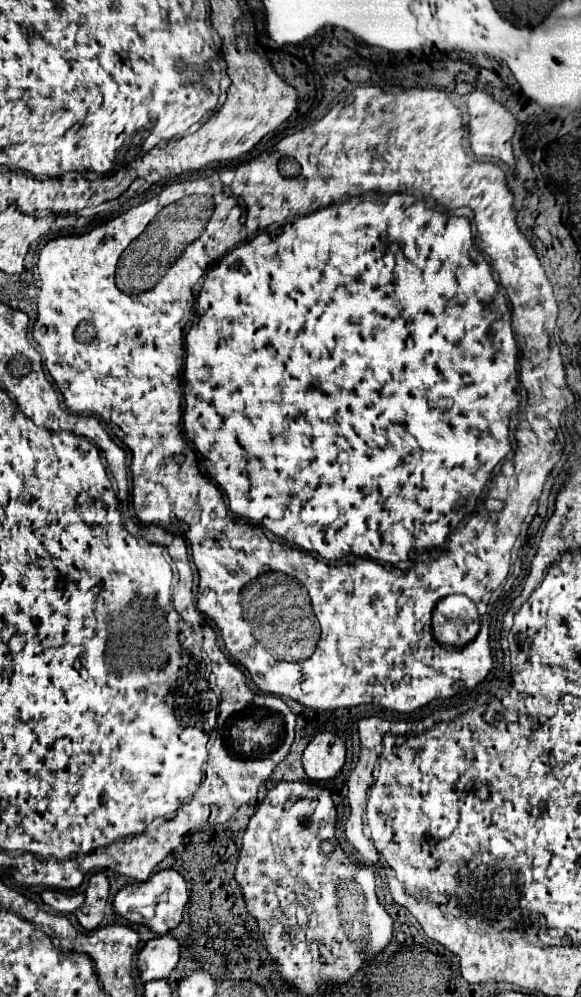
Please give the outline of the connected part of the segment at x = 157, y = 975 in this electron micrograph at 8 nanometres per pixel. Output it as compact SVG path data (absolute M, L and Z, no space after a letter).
M171 933L145 943L139 953L137 967L143 981L167 979L179 961L179 941Z

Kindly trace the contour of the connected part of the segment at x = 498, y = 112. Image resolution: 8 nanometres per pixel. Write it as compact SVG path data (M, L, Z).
M473 91L473 93L469 93L467 95L467 109L469 109L469 143L471 143L471 151L475 153L479 160L489 159L490 155L493 155L495 159L501 159L511 169L515 169L511 137L515 133L517 119L513 117L513 113L507 111L501 103L497 103L485 91Z

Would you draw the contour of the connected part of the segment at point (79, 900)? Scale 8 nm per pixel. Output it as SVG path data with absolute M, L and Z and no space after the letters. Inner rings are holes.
M47 889L41 893L41 897L51 909L61 911L61 913L77 911L85 901L85 897L79 893L67 893L67 891L59 891L59 889Z

